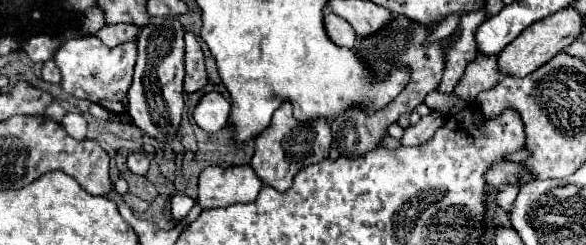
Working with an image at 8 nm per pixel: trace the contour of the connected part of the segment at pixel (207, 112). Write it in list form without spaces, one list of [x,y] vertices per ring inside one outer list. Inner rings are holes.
[[[211,91],[195,107],[193,119],[205,133],[219,133],[227,127],[229,111],[231,111],[231,103],[221,93]]]

